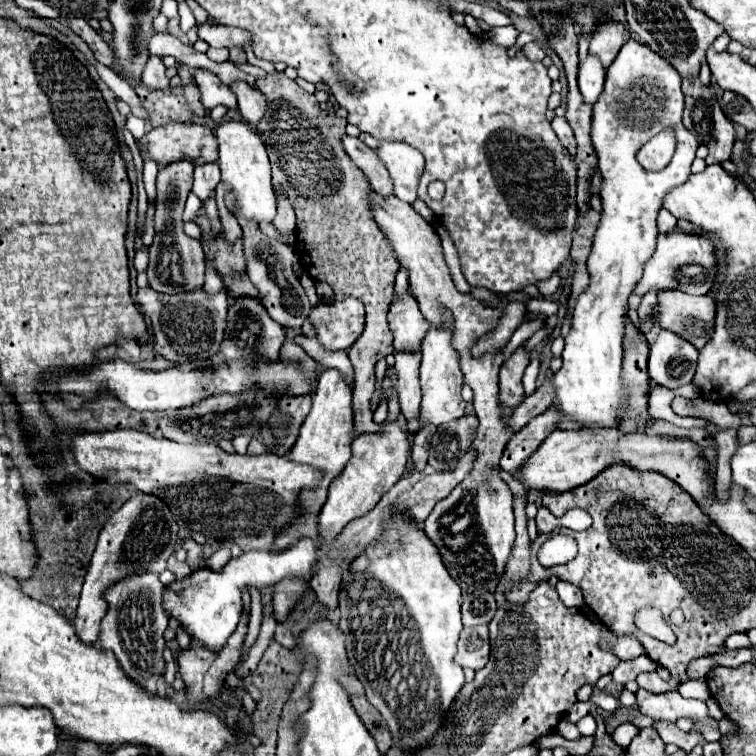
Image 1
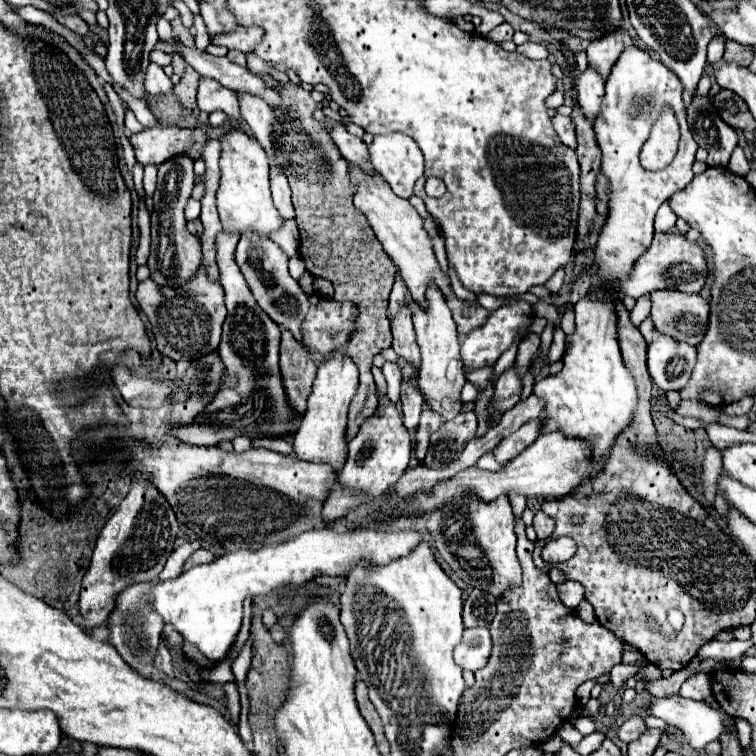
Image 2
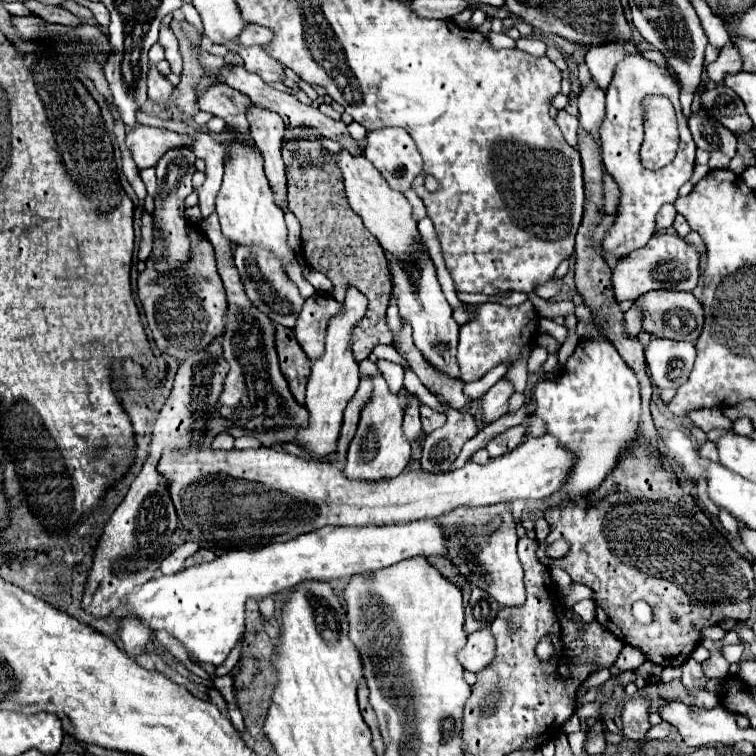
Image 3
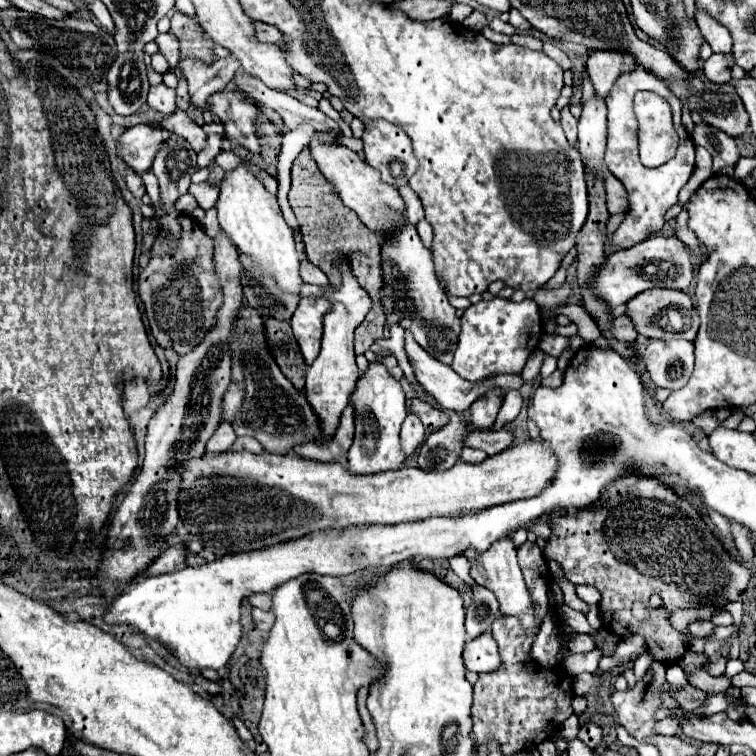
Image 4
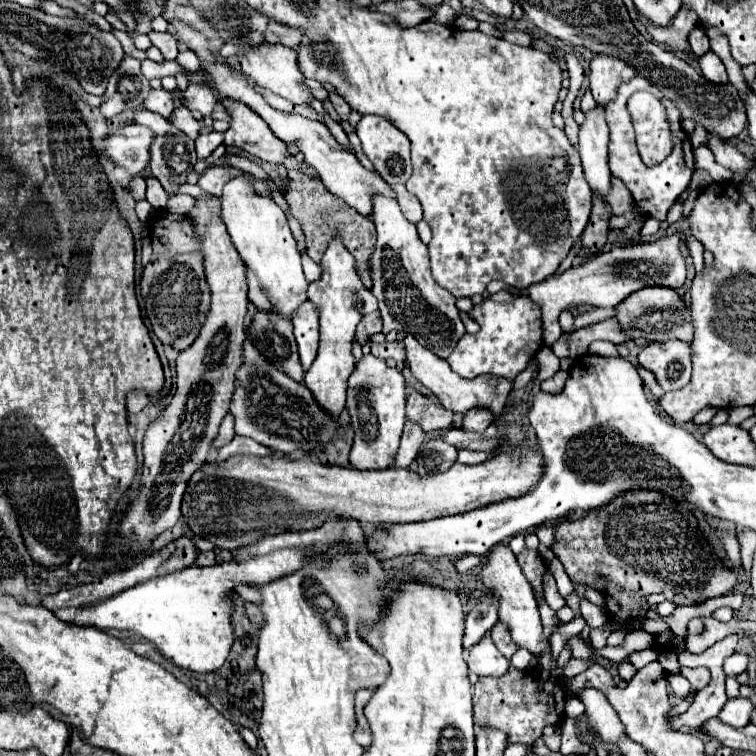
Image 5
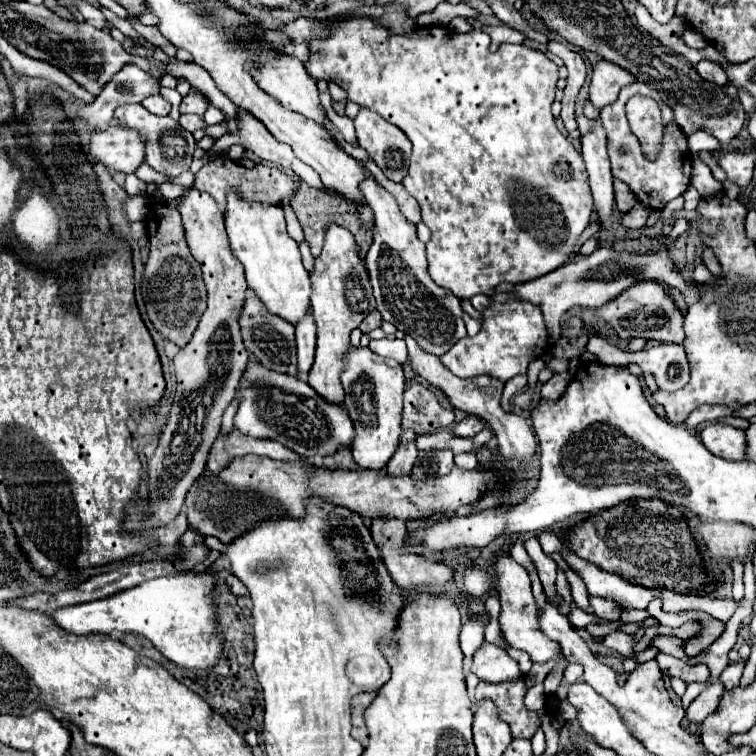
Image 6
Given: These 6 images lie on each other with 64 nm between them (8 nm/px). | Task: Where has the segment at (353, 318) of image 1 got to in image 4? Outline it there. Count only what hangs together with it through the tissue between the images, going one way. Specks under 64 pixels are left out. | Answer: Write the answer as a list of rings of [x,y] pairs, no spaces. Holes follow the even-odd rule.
[[[302,298],[290,320],[306,366],[310,366],[320,352],[324,312],[328,312],[328,300]]]

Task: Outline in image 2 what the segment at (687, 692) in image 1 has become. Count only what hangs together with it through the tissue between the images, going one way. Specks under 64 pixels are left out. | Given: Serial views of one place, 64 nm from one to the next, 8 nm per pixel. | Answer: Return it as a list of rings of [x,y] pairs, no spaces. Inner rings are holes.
[[[694,672],[680,688],[680,694],[692,700],[702,700],[712,694],[712,678],[706,672]]]

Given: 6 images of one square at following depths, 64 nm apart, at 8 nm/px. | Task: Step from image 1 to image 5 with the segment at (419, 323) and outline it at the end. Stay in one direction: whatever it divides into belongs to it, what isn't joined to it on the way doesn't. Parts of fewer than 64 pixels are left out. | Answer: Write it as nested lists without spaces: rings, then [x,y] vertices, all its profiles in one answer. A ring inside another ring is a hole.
[[[407,333],[404,338],[404,346],[406,350],[406,359],[408,366],[412,370],[412,374],[426,386],[434,392],[434,396],[438,396],[438,400],[442,402],[444,408],[452,410],[452,412],[460,412],[460,414],[466,414],[468,410],[472,408],[486,408],[494,414],[494,422],[500,424],[502,422],[502,416],[500,416],[500,410],[504,408],[506,404],[506,398],[512,390],[512,382],[510,380],[500,380],[498,376],[476,376],[472,380],[466,380],[466,378],[460,378],[456,376],[450,368],[448,368],[448,362],[446,360],[440,360],[434,352],[428,352],[426,348],[422,348],[416,338],[412,334]]]

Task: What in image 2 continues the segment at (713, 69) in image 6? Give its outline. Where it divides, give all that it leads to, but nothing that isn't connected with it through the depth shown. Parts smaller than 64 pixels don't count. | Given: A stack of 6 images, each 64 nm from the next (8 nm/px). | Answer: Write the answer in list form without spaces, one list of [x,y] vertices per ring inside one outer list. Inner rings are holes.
[[[726,40],[726,50],[724,50],[724,62],[728,64],[738,64],[738,66],[748,66],[752,60],[752,52],[738,42]]]

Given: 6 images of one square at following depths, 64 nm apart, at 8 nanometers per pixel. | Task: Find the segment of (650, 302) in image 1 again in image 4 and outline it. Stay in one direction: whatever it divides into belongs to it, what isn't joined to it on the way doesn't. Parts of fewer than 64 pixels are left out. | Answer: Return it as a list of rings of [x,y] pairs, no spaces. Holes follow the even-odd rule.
[[[624,316],[612,320],[610,334],[612,334],[618,342],[634,342],[634,340],[636,340],[636,330],[632,328],[632,324],[628,324],[628,318],[624,318]]]

